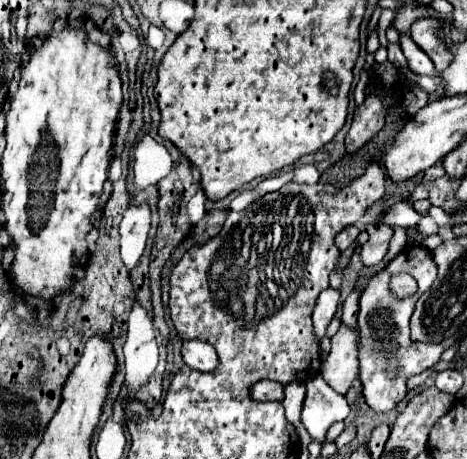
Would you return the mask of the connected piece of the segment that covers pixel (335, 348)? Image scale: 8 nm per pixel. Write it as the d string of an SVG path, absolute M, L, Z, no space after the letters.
M346 325L340 327L340 331L332 337L332 349L328 359L322 363L322 375L328 381L330 387L334 387L338 393L346 393L346 387L351 387L354 379L356 379L356 371L358 371L358 331L356 329L348 329Z

